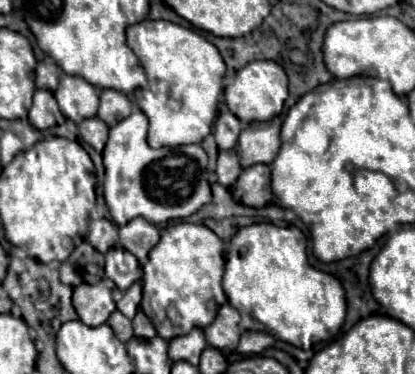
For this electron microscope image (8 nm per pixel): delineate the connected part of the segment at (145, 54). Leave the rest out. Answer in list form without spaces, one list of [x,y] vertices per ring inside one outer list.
[[[150,18],[130,24],[126,28],[126,42],[138,56],[148,78],[148,86],[138,88],[134,92],[138,108],[148,116],[150,122],[148,144],[152,148],[162,148],[162,146],[176,148],[182,144],[200,144],[212,132],[212,124],[218,112],[218,96],[222,94],[222,78],[226,72],[226,64],[218,48],[190,28],[182,28],[180,24],[168,20],[150,20]]]

